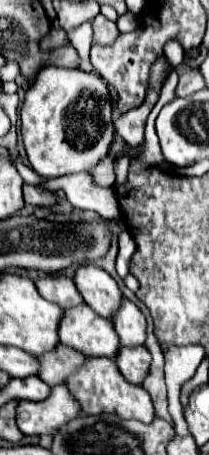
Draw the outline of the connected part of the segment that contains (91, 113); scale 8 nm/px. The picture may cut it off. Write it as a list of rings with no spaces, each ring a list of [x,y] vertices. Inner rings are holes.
[[[52,65],[48,69],[42,69],[36,75],[36,81],[26,91],[20,109],[20,121],[30,165],[44,179],[90,171],[102,157],[106,157],[114,135],[112,105],[104,79],[96,73],[60,69]],[[80,99],[80,109],[72,109]]]

